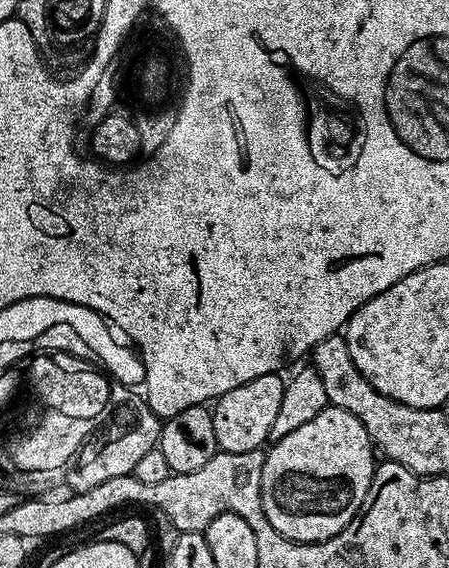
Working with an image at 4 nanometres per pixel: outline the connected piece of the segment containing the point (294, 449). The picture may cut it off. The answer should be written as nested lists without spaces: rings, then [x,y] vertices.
[[[328,405],[326,410],[313,416],[309,424],[301,424],[297,432],[289,432],[289,436],[270,448],[272,450],[268,449],[263,459],[261,476],[261,500],[269,524],[294,542],[324,542],[337,536],[361,508],[375,475],[374,445],[365,432],[363,421],[341,408]]]

